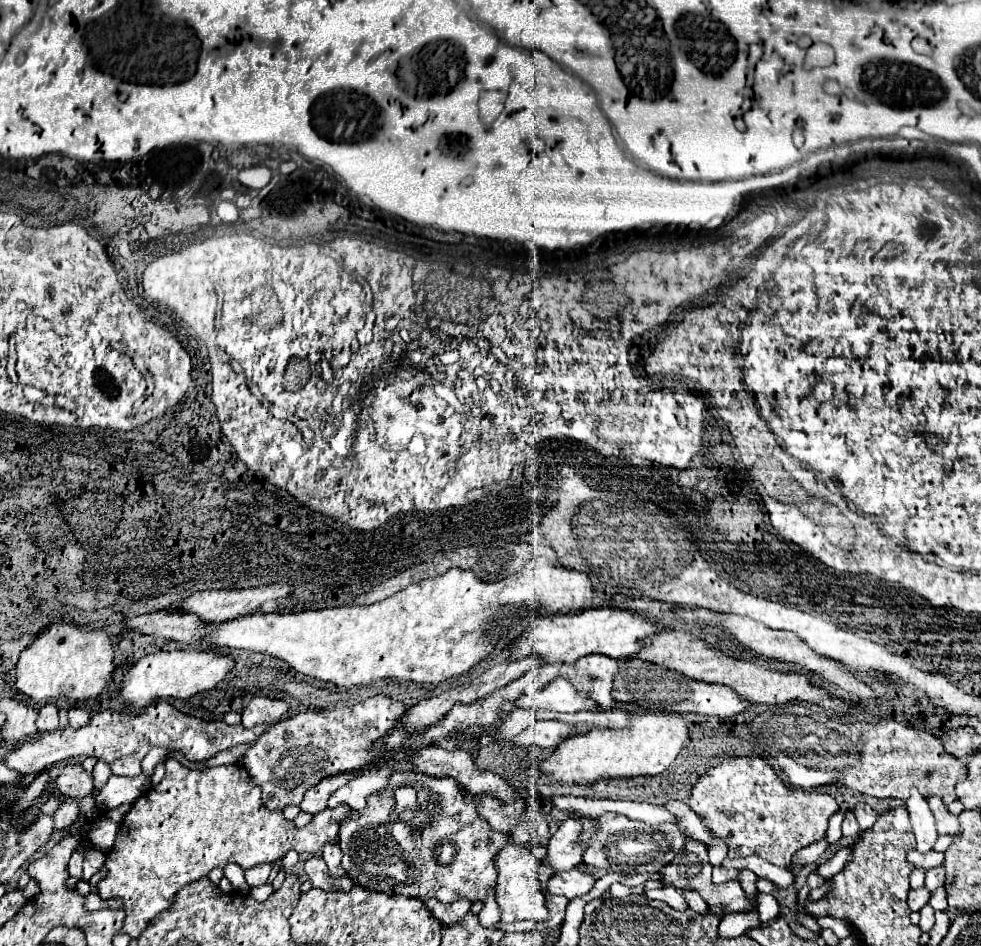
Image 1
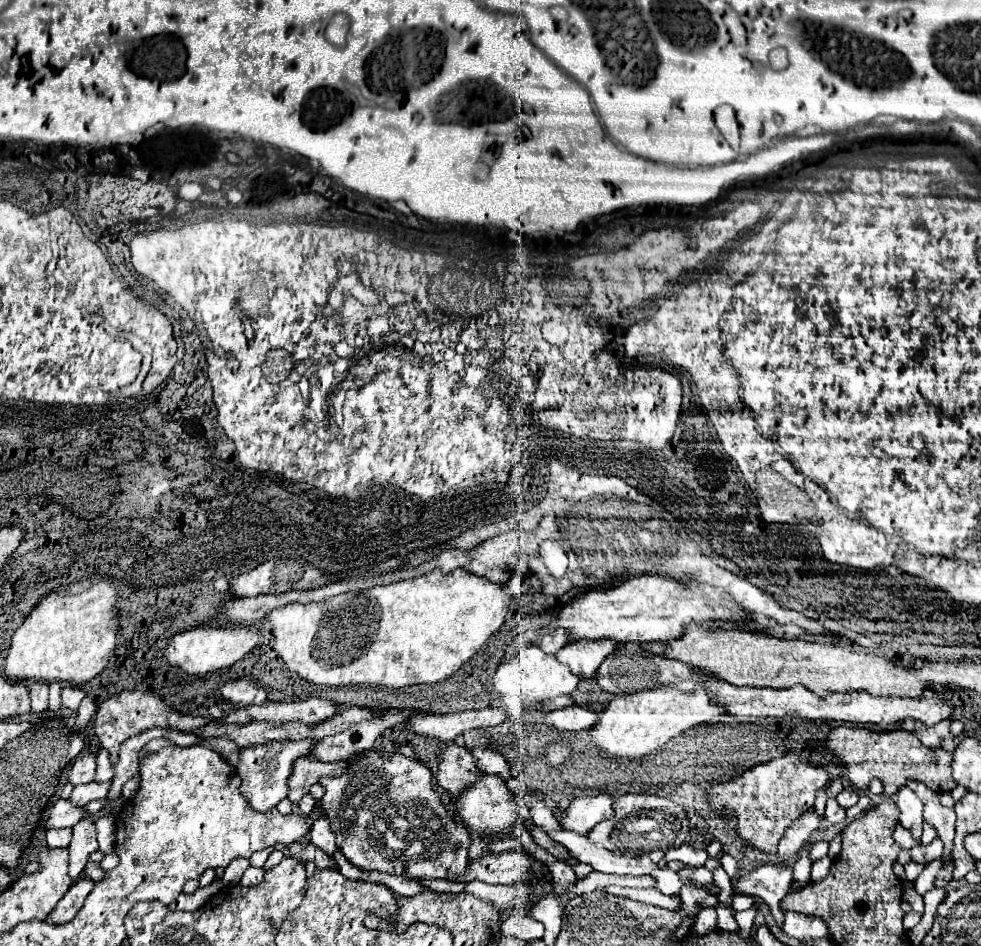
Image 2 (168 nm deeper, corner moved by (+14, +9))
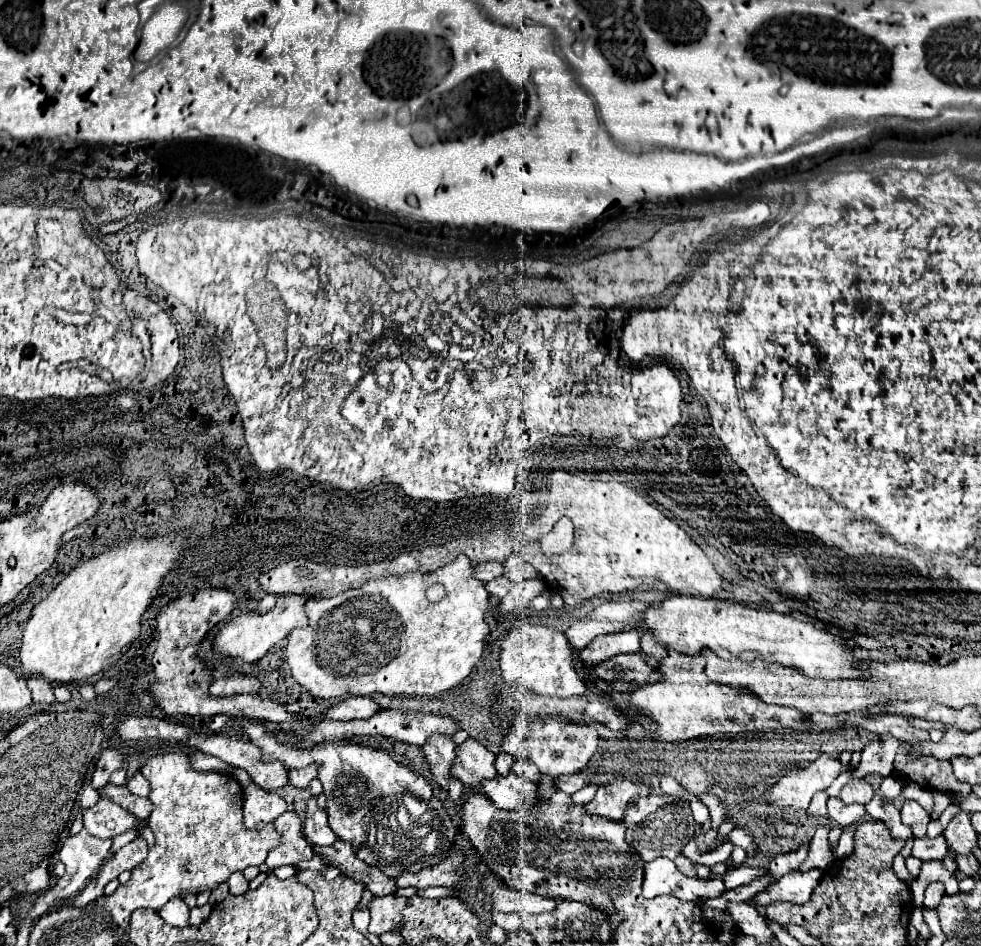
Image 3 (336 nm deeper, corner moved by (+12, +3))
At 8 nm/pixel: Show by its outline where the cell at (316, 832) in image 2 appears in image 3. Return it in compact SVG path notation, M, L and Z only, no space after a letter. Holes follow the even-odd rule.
M315 797L307 801L307 813L303 823L303 835L309 845L333 845L337 841L337 835L327 825L327 813L315 805Z

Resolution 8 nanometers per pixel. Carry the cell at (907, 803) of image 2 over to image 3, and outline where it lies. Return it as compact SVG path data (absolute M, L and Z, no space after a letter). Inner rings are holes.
M905 801L901 807L901 821L913 829L913 837L925 837L929 815L919 803Z

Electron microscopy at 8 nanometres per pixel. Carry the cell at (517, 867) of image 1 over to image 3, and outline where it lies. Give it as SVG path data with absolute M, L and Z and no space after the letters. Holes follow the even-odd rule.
M467 739L461 747L457 747L457 759L451 775L459 779L467 791L483 793L483 781L497 777L495 755L481 743Z

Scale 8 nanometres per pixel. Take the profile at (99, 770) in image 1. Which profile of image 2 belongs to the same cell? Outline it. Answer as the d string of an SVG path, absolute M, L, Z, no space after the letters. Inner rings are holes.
M101 749L97 755L97 777L95 781L111 781L113 779L113 767L109 761L109 751Z

